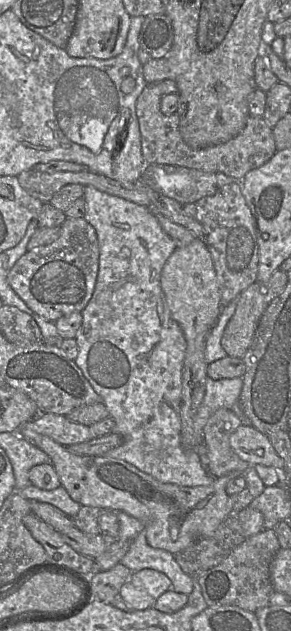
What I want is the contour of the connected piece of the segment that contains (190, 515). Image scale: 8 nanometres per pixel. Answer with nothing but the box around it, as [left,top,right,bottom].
[20,427,241,554]

